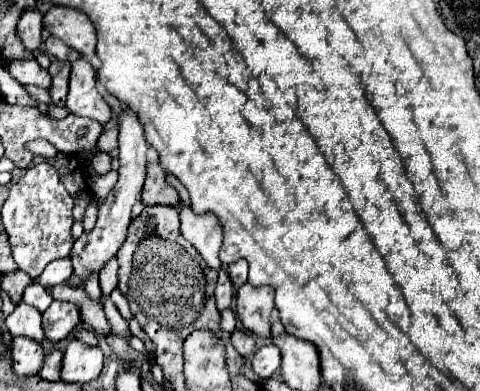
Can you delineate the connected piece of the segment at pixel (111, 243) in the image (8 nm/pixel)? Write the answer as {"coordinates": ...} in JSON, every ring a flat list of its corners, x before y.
{"coordinates":[[121,106,121,112,117,116,119,120,119,180,113,188,113,192,109,194,109,198,105,200,105,204,99,210,97,216,97,224,91,232,85,232,71,250,71,260,73,260,73,272,85,280,85,276,89,272,99,272,103,262,107,262,111,256,117,254,119,246,123,244,123,238,127,236,127,228,131,224,131,208,133,204,141,198,141,190,143,190,143,182,145,182,145,154,147,154,147,140,145,140,145,132,143,132,143,124,139,122,139,116,129,108,129,106]]}

